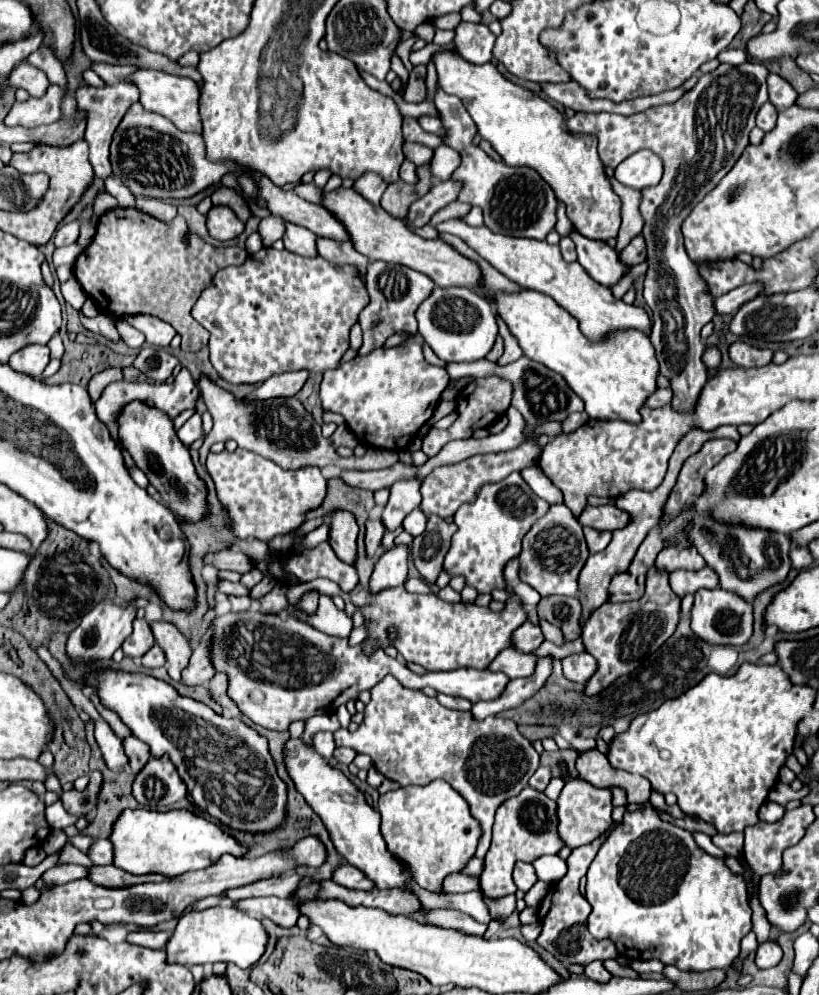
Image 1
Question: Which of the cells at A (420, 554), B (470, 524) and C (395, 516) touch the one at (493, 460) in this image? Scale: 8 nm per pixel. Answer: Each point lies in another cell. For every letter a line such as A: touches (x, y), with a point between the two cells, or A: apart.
A: touches (437, 515)
B: touches (482, 485)
C: touches (420, 492)

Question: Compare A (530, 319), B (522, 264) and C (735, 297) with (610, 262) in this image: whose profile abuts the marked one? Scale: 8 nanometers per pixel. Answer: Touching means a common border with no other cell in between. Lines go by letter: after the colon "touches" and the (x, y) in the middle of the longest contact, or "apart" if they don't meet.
A: apart
B: touches (592, 277)
C: apart

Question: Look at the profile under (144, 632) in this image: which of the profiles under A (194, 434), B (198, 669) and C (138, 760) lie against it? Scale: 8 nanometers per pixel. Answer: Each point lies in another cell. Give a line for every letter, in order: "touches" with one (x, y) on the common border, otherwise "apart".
A: apart
B: apart
C: apart

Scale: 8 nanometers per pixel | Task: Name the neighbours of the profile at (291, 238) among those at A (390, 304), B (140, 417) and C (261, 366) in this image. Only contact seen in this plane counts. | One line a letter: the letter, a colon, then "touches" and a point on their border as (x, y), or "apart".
A: apart
B: apart
C: touches (300, 254)

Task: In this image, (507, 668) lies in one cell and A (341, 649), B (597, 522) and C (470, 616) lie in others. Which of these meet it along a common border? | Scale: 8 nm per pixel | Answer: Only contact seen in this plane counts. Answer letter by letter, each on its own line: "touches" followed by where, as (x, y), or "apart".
A: touches (499, 671)
B: apart
C: touches (499, 654)

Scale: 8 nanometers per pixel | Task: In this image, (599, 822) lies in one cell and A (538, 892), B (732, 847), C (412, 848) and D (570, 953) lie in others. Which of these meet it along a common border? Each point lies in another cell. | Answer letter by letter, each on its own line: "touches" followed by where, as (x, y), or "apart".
A: apart
B: apart
C: apart
D: touches (590, 843)

